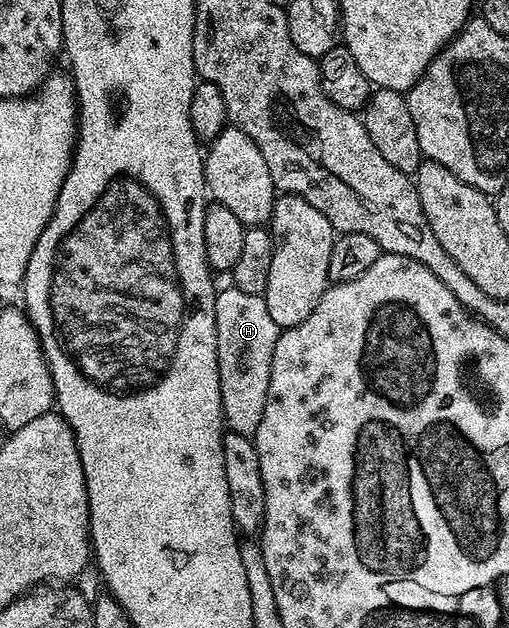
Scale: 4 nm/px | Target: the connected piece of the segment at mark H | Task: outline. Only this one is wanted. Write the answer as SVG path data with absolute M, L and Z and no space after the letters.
M234 287L218 292L215 334L221 409L226 429L252 438L257 433L259 422L263 422L263 406L267 406L267 386L271 382L271 358L279 335L279 329L267 311L264 296L243 294L243 290Z

